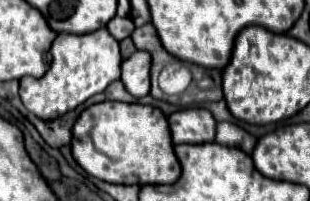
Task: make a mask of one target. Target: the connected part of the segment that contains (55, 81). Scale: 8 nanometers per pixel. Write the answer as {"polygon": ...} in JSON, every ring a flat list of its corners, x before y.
{"polygon":[[106,28,90,32,86,36,58,34,52,44,52,66,40,80,30,80,30,76,20,80,20,98,24,106,42,120,54,120,74,110,90,96,104,92,106,86,120,78,120,44,110,36]]}

